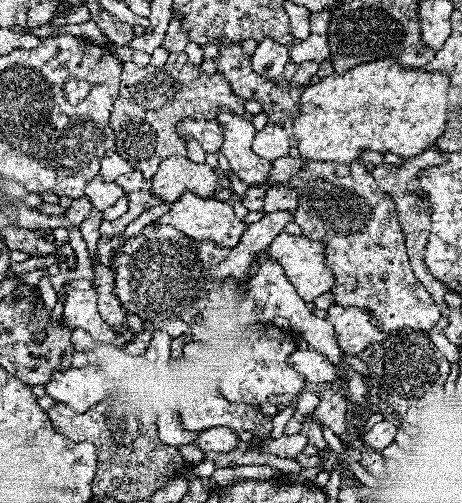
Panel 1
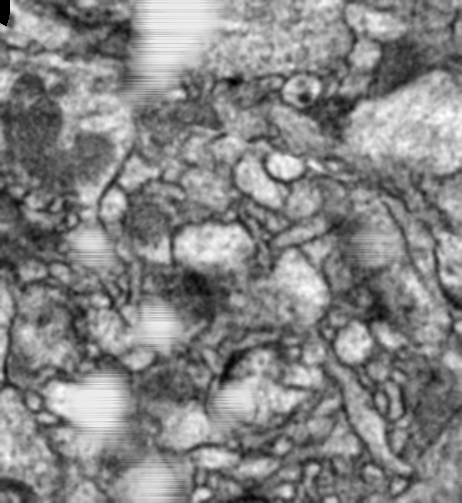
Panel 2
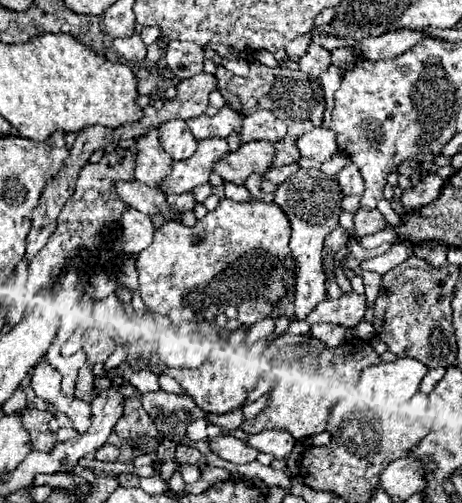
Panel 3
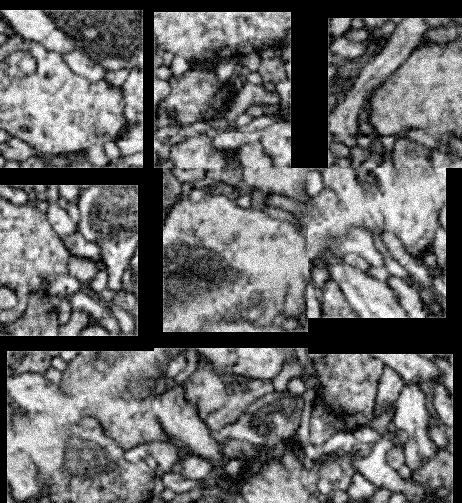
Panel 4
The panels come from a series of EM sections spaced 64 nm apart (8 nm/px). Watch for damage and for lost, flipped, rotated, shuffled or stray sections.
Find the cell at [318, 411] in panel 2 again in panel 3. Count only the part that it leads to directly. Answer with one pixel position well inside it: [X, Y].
[145, 381]

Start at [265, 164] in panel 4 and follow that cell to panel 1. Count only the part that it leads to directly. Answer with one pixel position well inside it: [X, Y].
[272, 142]

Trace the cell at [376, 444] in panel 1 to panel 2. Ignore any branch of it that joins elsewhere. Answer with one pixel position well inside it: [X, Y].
[398, 438]

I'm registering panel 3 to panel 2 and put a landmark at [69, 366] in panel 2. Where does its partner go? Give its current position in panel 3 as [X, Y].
[392, 346]

